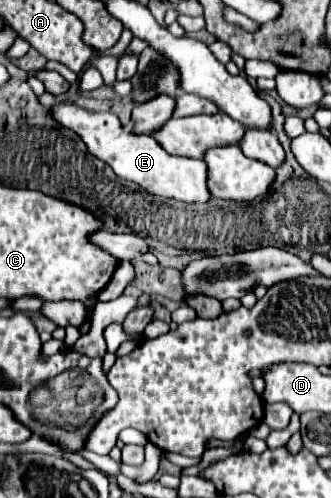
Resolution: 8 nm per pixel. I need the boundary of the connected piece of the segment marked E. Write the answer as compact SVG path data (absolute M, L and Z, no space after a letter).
M65 99L57 105L53 105L51 115L55 117L55 121L59 125L75 131L87 145L89 153L93 157L105 161L117 173L117 177L141 185L151 195L173 197L173 199L185 201L185 203L207 201L209 189L207 189L205 161L169 155L157 145L157 141L151 135L137 135L133 131L125 131L121 127L121 121L117 115L87 111L79 105L75 105L71 99Z

